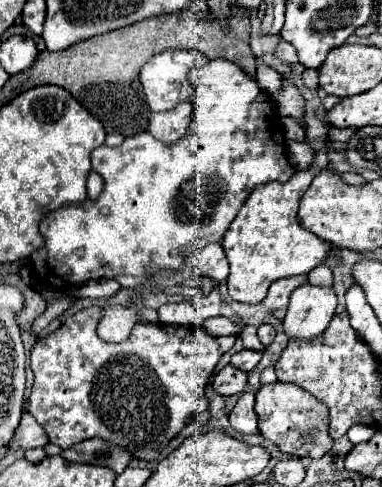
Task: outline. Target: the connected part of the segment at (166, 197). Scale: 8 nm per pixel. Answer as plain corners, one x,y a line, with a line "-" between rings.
210,60
206,66
190,70
190,84
194,88
194,114
188,134
182,140
164,144
150,132
140,132
126,138
116,148
106,144
98,146
92,152
92,168
96,168
104,180
100,196
96,200
86,198
82,204
66,204
40,220
44,246
28,260
44,284
52,288
68,288
98,278
180,270
186,256
204,244
222,240
254,186
272,180
286,182
296,172
286,156
286,138
280,132
280,116
276,116
272,102
260,90
256,80
248,80
248,76
228,60

